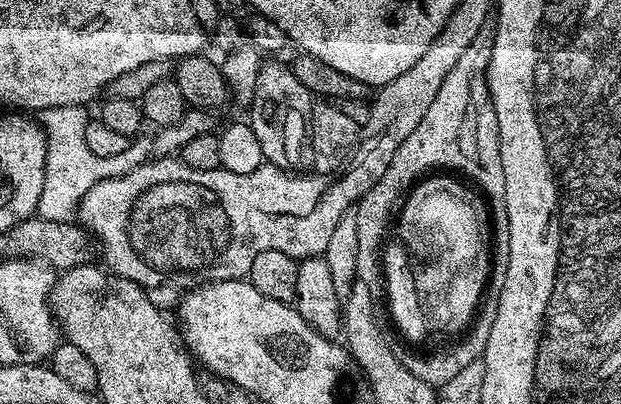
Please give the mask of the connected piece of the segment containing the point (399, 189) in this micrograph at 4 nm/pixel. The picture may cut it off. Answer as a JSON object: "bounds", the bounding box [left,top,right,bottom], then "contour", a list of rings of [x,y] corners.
{"bounds":[353,16,508,387],"contour":[[[493,16],[484,19],[484,27],[476,31],[476,39],[472,39],[464,55],[460,55],[456,67],[448,71],[444,83],[440,83],[440,91],[437,92],[436,99],[432,99],[432,107],[428,107],[428,112],[424,115],[424,119],[420,119],[416,131],[412,131],[412,135],[408,135],[408,139],[400,143],[400,147],[392,155],[392,163],[388,163],[388,171],[380,175],[376,187],[369,189],[353,210],[357,228],[358,280],[365,283],[371,297],[382,299],[386,297],[383,274],[379,272],[375,277],[370,277],[370,266],[379,267],[383,260],[383,250],[388,244],[386,232],[390,229],[389,217],[394,204],[396,209],[404,194],[419,178],[431,171],[453,171],[463,178],[471,177],[476,183],[474,185],[481,190],[488,202],[488,209],[492,214],[492,264],[489,280],[478,302],[472,324],[455,340],[459,341],[451,349],[446,349],[443,353],[434,353],[431,357],[415,353],[410,357],[410,361],[404,364],[404,367],[408,367],[408,371],[412,371],[412,375],[416,375],[416,379],[424,379],[424,383],[435,387],[444,386],[464,367],[482,359],[488,347],[488,335],[492,331],[492,323],[496,320],[500,291],[504,291],[504,275],[508,275],[508,219],[504,167],[500,163],[500,131],[486,82],[497,26],[497,20]]]}

